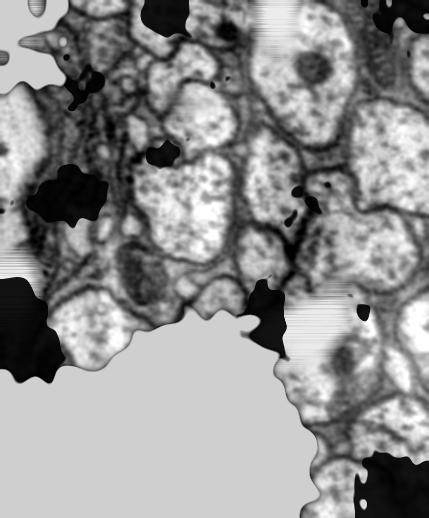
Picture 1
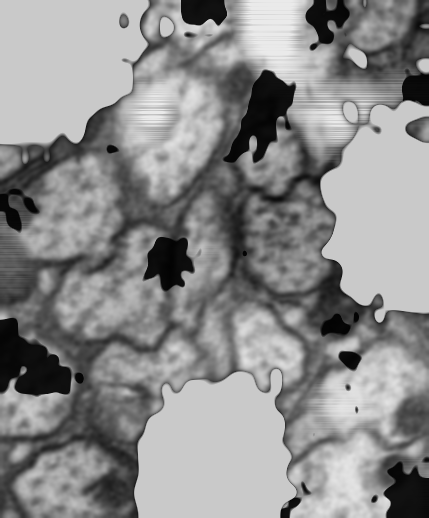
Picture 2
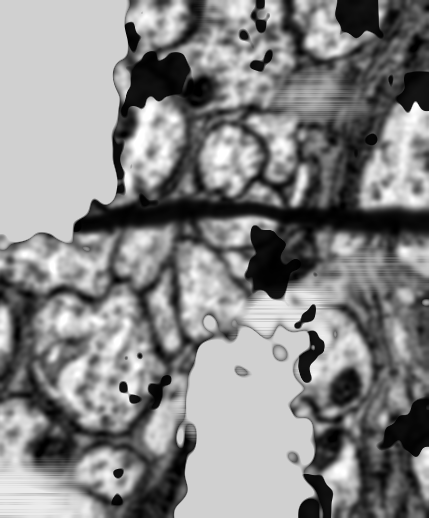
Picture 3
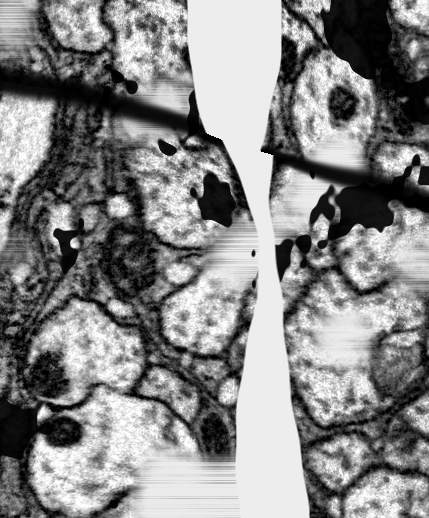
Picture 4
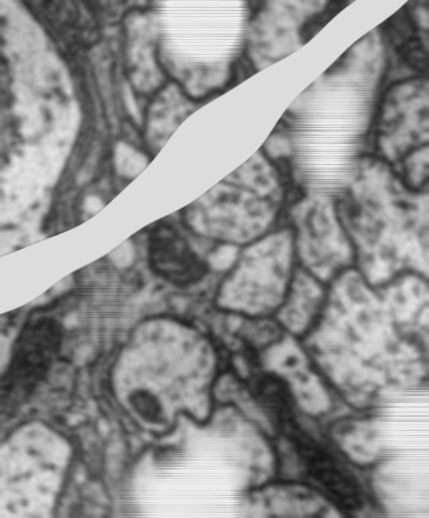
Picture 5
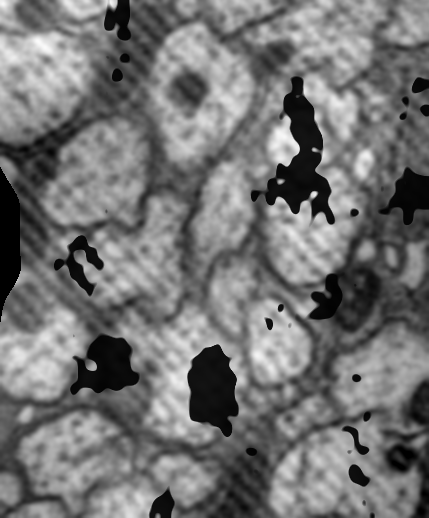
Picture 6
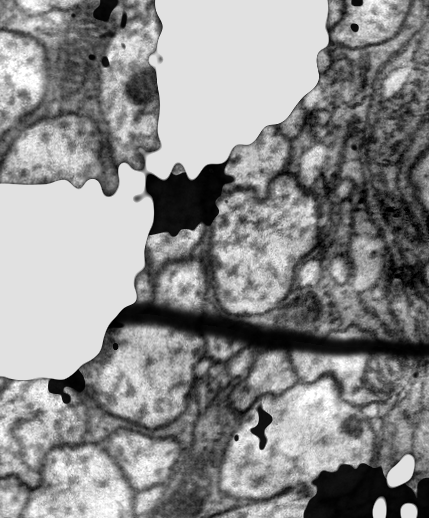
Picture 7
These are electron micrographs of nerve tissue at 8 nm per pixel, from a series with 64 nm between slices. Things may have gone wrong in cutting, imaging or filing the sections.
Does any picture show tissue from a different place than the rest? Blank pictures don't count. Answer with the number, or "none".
none

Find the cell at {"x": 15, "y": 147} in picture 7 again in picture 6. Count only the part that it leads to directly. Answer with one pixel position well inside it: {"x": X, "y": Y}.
{"x": 100, "y": 175}

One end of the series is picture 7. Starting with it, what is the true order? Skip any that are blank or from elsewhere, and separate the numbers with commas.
7, 1, 6, 4, 2, 3, 5

